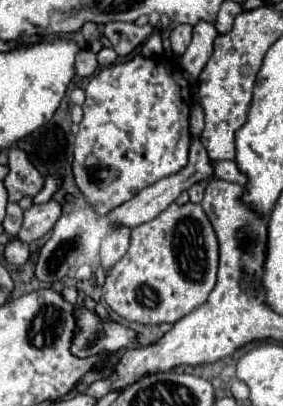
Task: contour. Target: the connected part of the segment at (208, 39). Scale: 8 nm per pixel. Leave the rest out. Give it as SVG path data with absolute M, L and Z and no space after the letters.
M201 20L193 26L193 40L185 50L185 54L181 56L181 70L189 82L197 82L201 68L207 64L213 52L215 36L217 36L217 30L215 30L215 24L211 22Z

